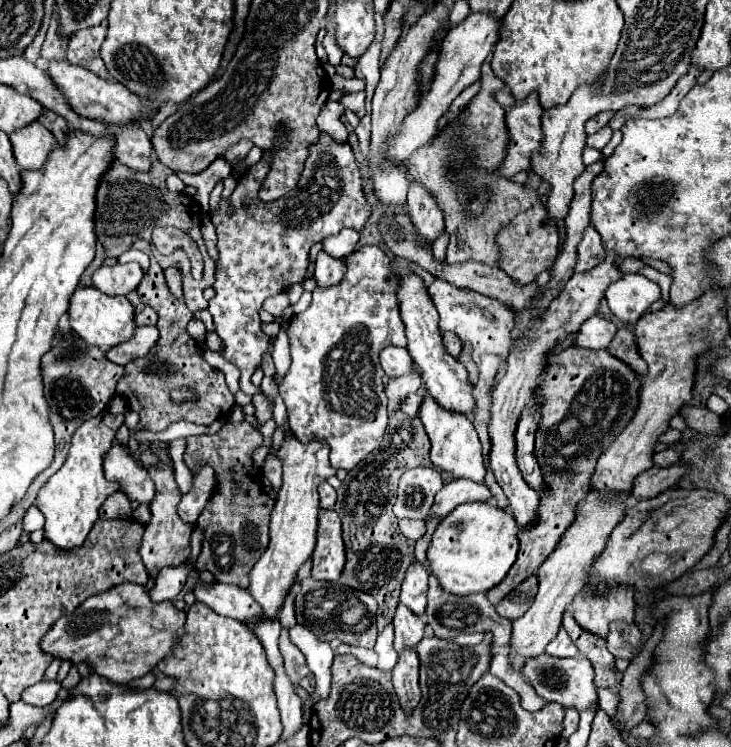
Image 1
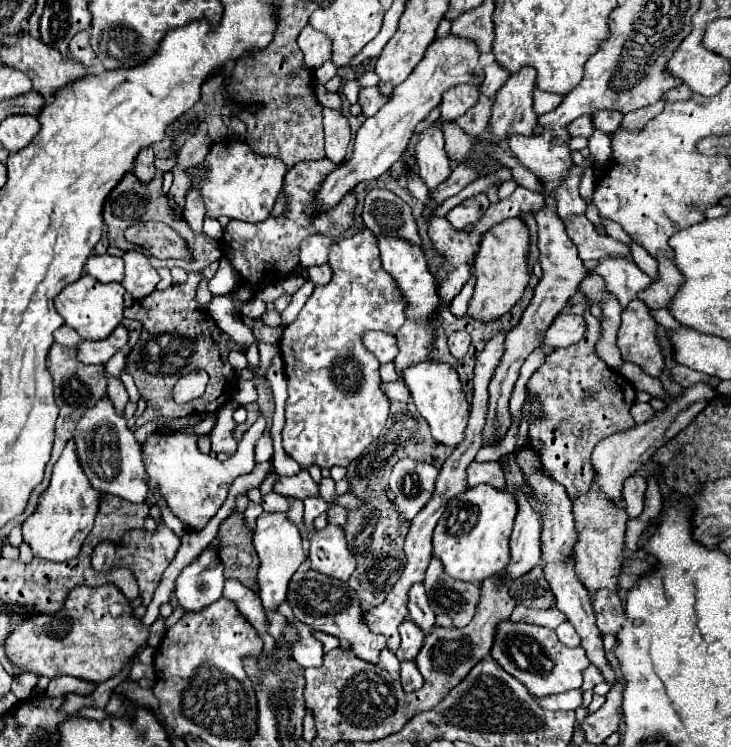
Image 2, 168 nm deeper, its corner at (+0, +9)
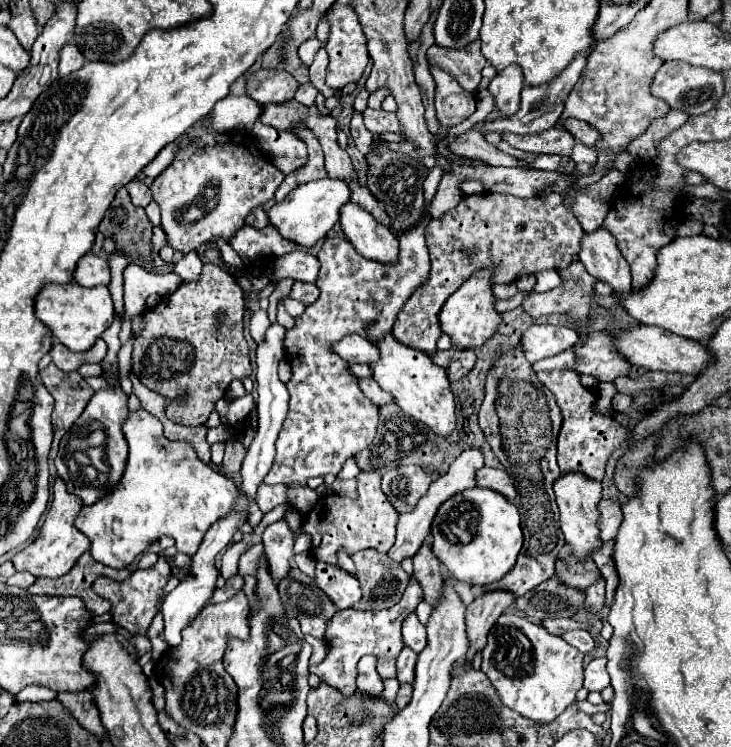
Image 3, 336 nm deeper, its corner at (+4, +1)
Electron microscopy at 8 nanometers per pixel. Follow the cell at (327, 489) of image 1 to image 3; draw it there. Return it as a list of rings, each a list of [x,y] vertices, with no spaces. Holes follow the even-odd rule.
[[[260,485],[258,487],[258,495],[256,495],[256,503],[262,509],[262,513],[268,513],[270,509],[274,509],[276,505],[288,503],[288,495],[286,495],[286,485]]]

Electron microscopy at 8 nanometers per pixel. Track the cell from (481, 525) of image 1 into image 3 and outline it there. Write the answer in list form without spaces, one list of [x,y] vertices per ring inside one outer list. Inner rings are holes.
[[[472,487],[450,497],[432,521],[432,553],[462,583],[484,587],[500,581],[522,549],[520,515],[514,503],[492,489]]]

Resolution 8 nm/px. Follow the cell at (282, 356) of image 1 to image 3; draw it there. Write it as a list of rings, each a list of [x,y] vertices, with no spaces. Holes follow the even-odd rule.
[[[140,409],[138,413],[130,413],[122,429],[130,447],[130,455],[118,487],[110,495],[98,499],[94,505],[84,505],[80,515],[76,517],[76,527],[92,541],[92,557],[108,567],[128,567],[140,553],[148,549],[152,541],[160,539],[162,535],[174,537],[176,549],[192,557],[198,551],[208,527],[224,517],[228,511],[232,511],[232,503],[238,497],[238,487],[234,479],[216,473],[210,465],[200,461],[188,441],[166,439],[162,433],[162,423],[144,409]]]

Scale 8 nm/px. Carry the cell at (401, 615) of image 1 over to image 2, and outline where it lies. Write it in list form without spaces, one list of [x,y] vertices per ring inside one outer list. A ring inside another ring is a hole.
[[[410,619],[404,621],[404,625],[400,625],[400,637],[402,637],[402,645],[396,653],[398,661],[414,661],[416,655],[420,653],[422,645],[424,645],[424,633],[420,627],[416,627]]]

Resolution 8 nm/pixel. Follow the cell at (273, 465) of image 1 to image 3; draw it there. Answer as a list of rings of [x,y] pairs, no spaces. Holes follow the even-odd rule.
[[[282,519],[278,523],[268,525],[262,535],[262,543],[268,561],[268,571],[274,579],[274,585],[278,585],[290,573],[294,557],[294,535],[288,523]]]

